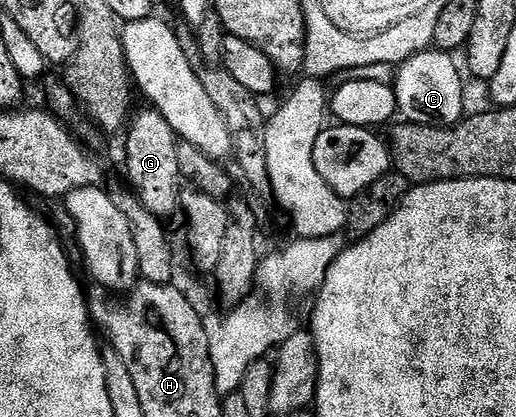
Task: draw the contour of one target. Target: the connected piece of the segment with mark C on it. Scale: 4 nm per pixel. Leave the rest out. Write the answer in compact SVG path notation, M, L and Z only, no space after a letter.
M423 50L417 52L410 60L406 60L400 65L393 77L392 87L394 89L394 98L398 103L398 112L403 121L427 126L449 126L463 119L462 80L458 77L458 68L454 65L454 59L455 57L448 52Z

